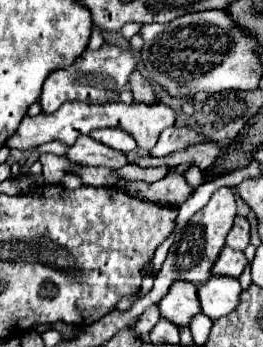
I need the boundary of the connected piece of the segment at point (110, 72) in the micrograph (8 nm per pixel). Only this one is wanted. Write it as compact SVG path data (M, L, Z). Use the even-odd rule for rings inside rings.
M103 44L99 50L85 50L79 60L73 62L69 68L61 68L49 74L41 92L41 108L45 114L53 114L63 102L79 100L91 104L105 104L105 102L133 102L131 90L127 86L129 74L135 70L137 60L133 52L121 50L111 44Z

